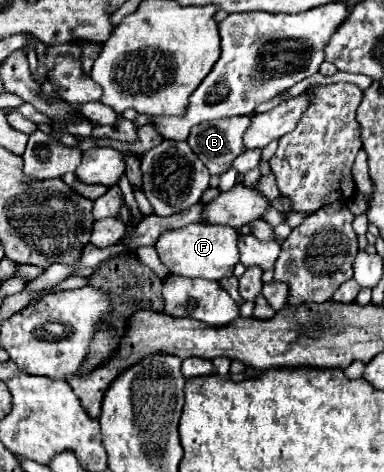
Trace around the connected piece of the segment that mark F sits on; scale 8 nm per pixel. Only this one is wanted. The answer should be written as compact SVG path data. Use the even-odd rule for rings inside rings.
M188 224L178 230L164 230L156 242L156 252L162 264L172 274L180 274L186 278L222 280L232 276L232 270L240 260L236 240L238 232L234 228L214 224Z

